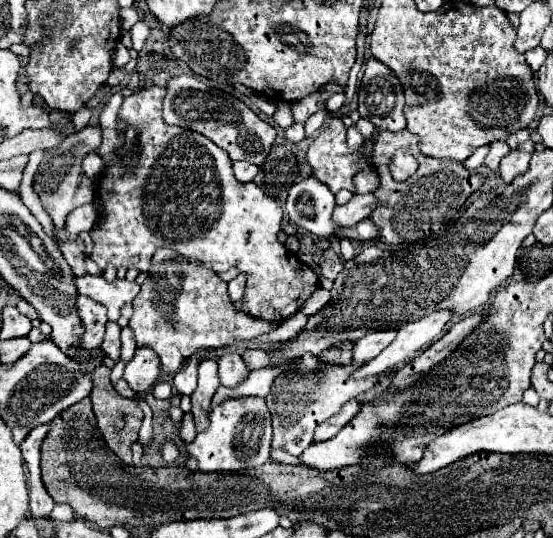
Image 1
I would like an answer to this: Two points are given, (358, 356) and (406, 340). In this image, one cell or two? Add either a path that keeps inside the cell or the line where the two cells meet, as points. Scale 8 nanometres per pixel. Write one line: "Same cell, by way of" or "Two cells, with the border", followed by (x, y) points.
Two cells, with the border (359, 366), (365, 365), (367, 362), (369, 362), (369, 360), (376, 358), (396, 338), (397, 331)

